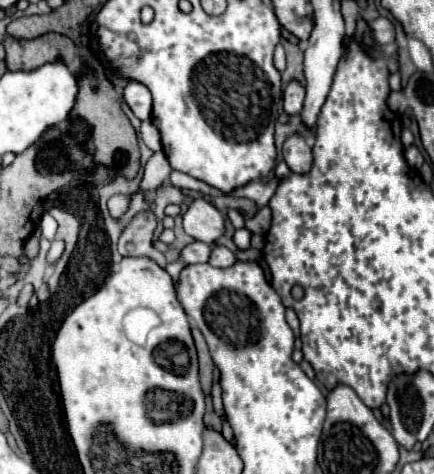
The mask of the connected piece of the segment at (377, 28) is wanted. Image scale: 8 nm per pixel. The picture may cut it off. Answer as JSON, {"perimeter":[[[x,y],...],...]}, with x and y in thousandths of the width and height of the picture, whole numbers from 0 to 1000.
{"perimeter":[[[873,36],[871,42],[853,46],[853,59],[857,59],[857,76],[866,80],[866,89],[876,93],[912,89],[912,59],[894,38]]]}

